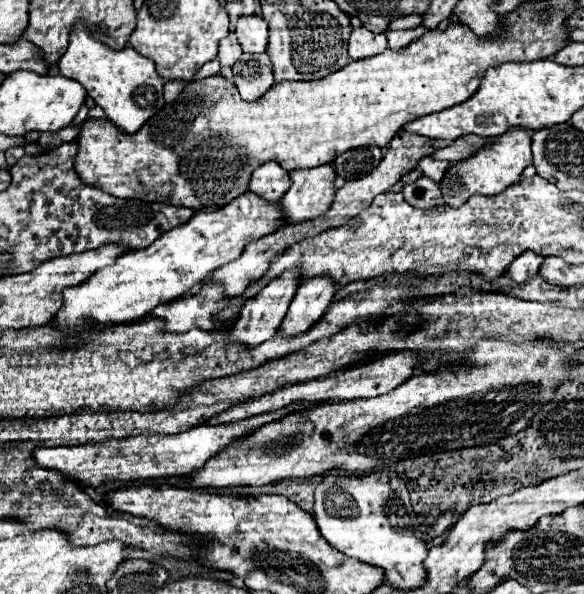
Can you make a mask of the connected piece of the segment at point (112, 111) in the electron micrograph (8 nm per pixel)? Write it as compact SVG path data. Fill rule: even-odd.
M84 19L74 23L70 31L70 43L66 53L58 61L60 75L84 85L86 93L104 109L106 117L122 131L136 133L146 119L150 119L162 105L164 81L154 69L154 61L126 45L124 49L112 49L98 39L98 31L92 31Z

